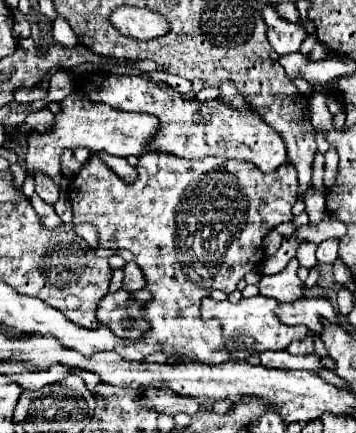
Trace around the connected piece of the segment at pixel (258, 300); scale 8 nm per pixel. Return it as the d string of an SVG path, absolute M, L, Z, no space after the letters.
M253 296L253 298L241 298L237 304L231 304L229 300L217 302L213 298L203 298L201 302L201 318L217 318L223 326L225 332L225 342L229 342L229 350L233 348L233 354L237 360L245 360L253 352L263 352L263 350L285 350L289 342L301 340L307 336L309 328L307 326L285 326L279 322L275 308L279 302L275 298L265 298L265 296Z

